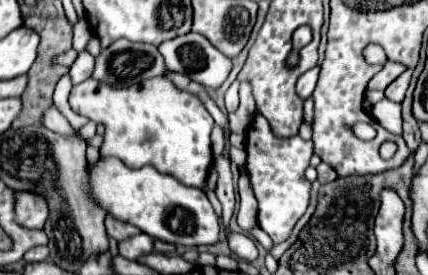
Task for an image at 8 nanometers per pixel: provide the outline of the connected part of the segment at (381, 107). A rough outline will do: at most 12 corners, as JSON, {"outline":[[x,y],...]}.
{"outline":[[383,98],[373,118],[389,132],[401,134],[401,104]]}

